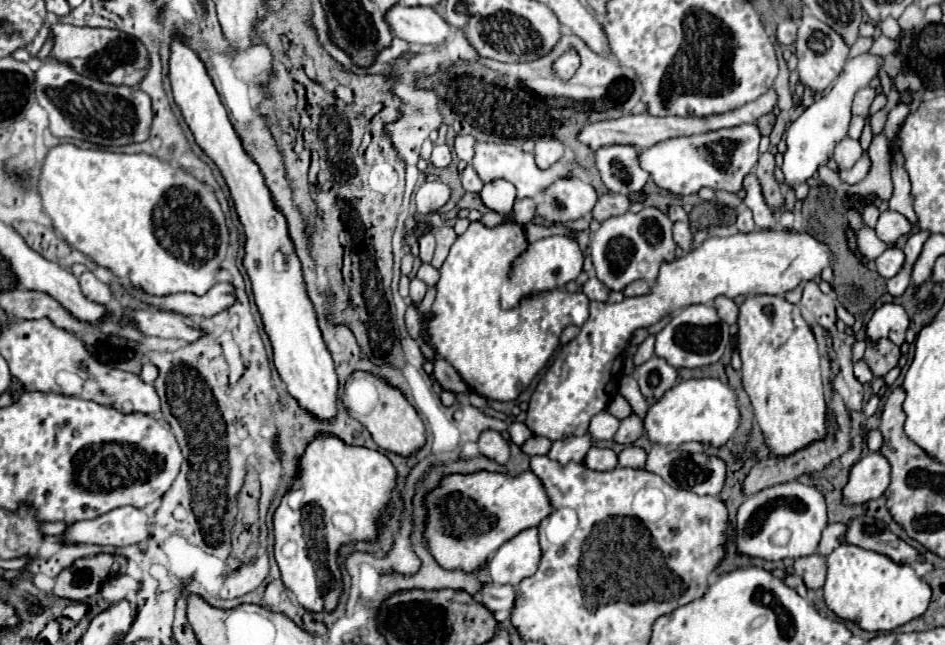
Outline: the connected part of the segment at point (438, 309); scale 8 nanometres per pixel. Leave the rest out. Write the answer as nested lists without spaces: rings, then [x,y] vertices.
[[[471,222],[467,232],[457,236],[455,244],[449,250],[449,256],[441,266],[437,296],[431,306],[431,320],[427,324],[429,344],[457,370],[471,392],[487,400],[515,400],[545,368],[555,348],[559,346],[559,336],[563,328],[567,328],[569,324],[581,326],[589,318],[589,298],[583,292],[569,294],[555,288],[515,300],[515,292],[510,288],[509,274],[517,256],[525,252],[527,244],[529,242],[525,236],[525,228],[517,222],[503,222],[495,228],[487,228],[481,222]]]

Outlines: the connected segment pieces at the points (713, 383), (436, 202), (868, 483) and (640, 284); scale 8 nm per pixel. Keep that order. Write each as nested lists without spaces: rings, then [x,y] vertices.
[[[695,378],[675,384],[661,396],[645,416],[645,434],[651,442],[663,446],[679,446],[683,442],[701,442],[711,448],[727,444],[741,424],[735,390],[715,378]]]
[[[433,180],[433,182],[425,182],[415,192],[415,204],[421,214],[431,214],[431,212],[441,210],[447,204],[449,196],[451,196],[449,186],[443,184],[441,180]]]
[[[883,454],[863,456],[849,474],[849,482],[843,488],[845,504],[863,504],[867,500],[883,496],[891,482],[891,468]]]
[[[637,280],[637,282],[633,282],[633,284],[629,284],[629,286],[625,288],[625,296],[627,296],[627,298],[629,298],[629,296],[645,296],[645,294],[649,294],[649,290],[651,290],[651,284],[649,284],[649,282]]]

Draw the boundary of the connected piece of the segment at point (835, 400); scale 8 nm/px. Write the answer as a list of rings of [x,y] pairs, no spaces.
[[[831,390],[829,398],[827,398],[827,420],[829,420],[829,428],[831,432],[827,434],[825,440],[819,440],[819,442],[813,442],[809,448],[805,450],[799,450],[787,458],[777,458],[777,456],[769,456],[765,460],[759,460],[751,470],[749,474],[745,476],[743,484],[741,484],[741,492],[745,496],[751,496],[763,488],[769,488],[769,486],[775,486],[775,484],[783,484],[783,482],[791,482],[791,480],[797,480],[799,476],[803,474],[813,474],[813,472],[819,472],[823,470],[825,464],[841,458],[849,448],[851,448],[851,422],[849,422],[849,412],[841,400],[841,396]]]

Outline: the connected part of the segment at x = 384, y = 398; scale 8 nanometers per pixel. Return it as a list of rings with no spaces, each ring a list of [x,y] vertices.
[[[355,372],[347,380],[343,392],[343,406],[355,420],[367,426],[375,444],[385,452],[393,452],[407,458],[421,450],[425,444],[425,426],[415,408],[405,400],[405,396],[397,388],[385,384],[381,378],[375,378],[373,374]]]

